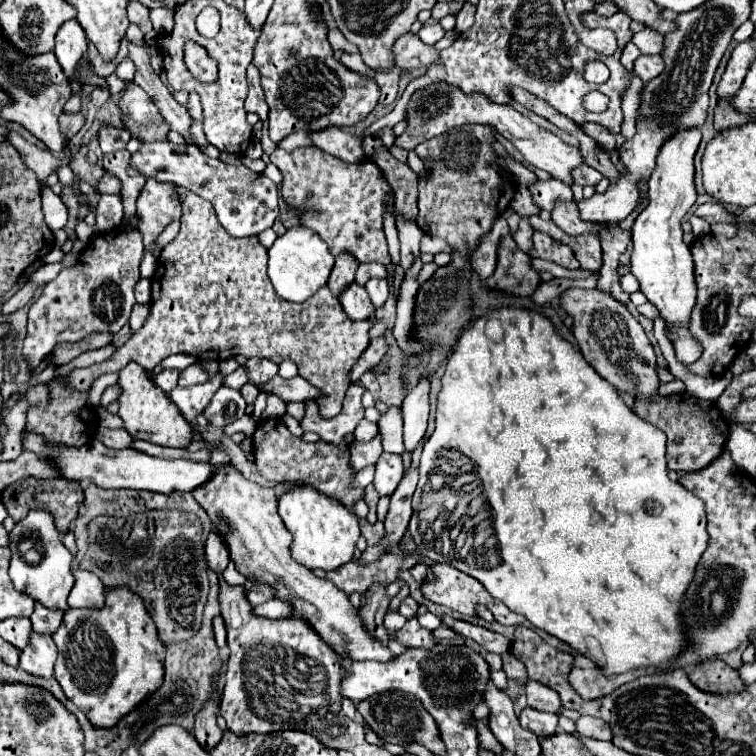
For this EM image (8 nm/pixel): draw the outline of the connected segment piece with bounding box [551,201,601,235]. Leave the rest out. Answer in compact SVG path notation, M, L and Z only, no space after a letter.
M557 201L551 211L551 221L569 235L593 233L593 229L597 229L597 231L601 229L601 225L585 225L585 221L579 219L577 205L573 201Z

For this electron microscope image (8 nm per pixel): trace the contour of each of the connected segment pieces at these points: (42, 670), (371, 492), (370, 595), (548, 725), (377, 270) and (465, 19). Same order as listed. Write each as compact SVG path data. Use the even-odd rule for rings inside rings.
M33 633L29 645L25 651L21 651L19 667L35 677L53 677L53 665L57 659L57 647L51 637L41 637L39 633Z
M367 485L365 487L365 491L367 491L367 497L365 497L365 503L369 505L369 517L367 517L367 521L373 525L373 523L377 523L377 517L375 517L375 509L377 509L377 501L379 501L379 493L375 491L375 487L373 485Z
M373 583L365 593L365 597L367 597L365 605L359 609L359 615L365 621L365 629L373 637L377 637L381 643L389 643L389 639L391 639L389 631L383 625L383 617L389 609L389 601L391 601L385 589L387 589L387 583Z
M525 707L519 715L521 727L535 733L539 739L551 737L557 733L557 715L555 713L543 713L531 707Z
M363 263L363 265L359 265L357 275L355 275L355 281L357 281L359 285L365 285L371 277L381 277L381 279L385 279L385 277L387 277L387 267L381 265L381 263Z
M465 3L465 5L463 5L463 9L461 9L461 13L457 15L457 25L455 25L455 31L457 31L457 33L467 31L467 29L473 25L473 17L475 17L475 5Z

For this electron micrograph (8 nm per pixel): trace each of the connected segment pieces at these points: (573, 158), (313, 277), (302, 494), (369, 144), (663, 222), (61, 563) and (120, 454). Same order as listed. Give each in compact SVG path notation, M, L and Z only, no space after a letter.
M431 85L429 89L419 91L409 105L407 121L409 121L409 129L405 129L393 143L395 147L407 149L407 151L415 149L419 143L423 143L431 137L443 135L449 129L463 127L469 123L479 123L479 125L493 127L499 135L503 135L505 139L509 139L513 143L513 147L525 157L527 163L547 171L551 177L559 179L561 183L565 183L569 187L573 185L571 169L575 169L577 165L583 163L577 147L563 143L551 131L541 129L531 119L527 119L519 111L515 111L511 105L493 105L493 101L485 101L485 97L461 97L461 93L457 93L457 89L449 89L449 85Z
M299 225L299 227L287 229L285 235L277 237L273 247L269 249L267 273L269 273L269 279L279 297L283 297L285 301L303 303L319 287L323 287L327 283L329 273L333 269L333 261L335 261L335 257L329 253L325 241L321 241L321 237L317 237L317 233L313 233L311 229Z
M295 485L279 495L279 515L293 535L291 555L307 569L337 569L353 559L355 543L361 535L359 519L345 505L325 493L317 493L311 485Z
M373 133L363 141L363 149L367 155L375 157L375 165L383 171L391 191L395 195L395 213L401 211L405 217L417 215L417 175L409 165L397 161L389 151L381 147L381 139Z
M681 129L669 137L659 155L657 165L649 179L649 205L635 219L633 225L633 255L631 255L631 273L639 279L641 291L645 297L659 309L659 315L665 319L669 329L669 339L675 349L675 357L683 365L693 365L701 357L703 347L689 333L689 319L695 307L697 283L695 283L695 263L689 247L683 241L681 219L689 207L697 201L695 189L695 169L693 155L701 141L701 129Z
M33 511L25 517L25 521L15 523L13 533L9 535L9 549L13 553L9 575L19 593L33 597L37 603L47 609L67 611L67 595L75 583L73 577L73 555L61 541L57 527L53 525L53 517L49 513Z
M23 435L25 449L33 453L61 453L61 461L65 461L65 479L91 479L97 487L103 489L147 489L163 495L171 495L173 491L191 493L197 487L205 485L213 475L215 467L209 461L193 461L193 459L161 459L151 457L147 453L135 449L109 449L101 441L93 439L89 445L81 449L45 449L41 445L41 437Z

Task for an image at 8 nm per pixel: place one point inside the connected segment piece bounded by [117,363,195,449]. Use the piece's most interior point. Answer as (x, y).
(148, 414)

